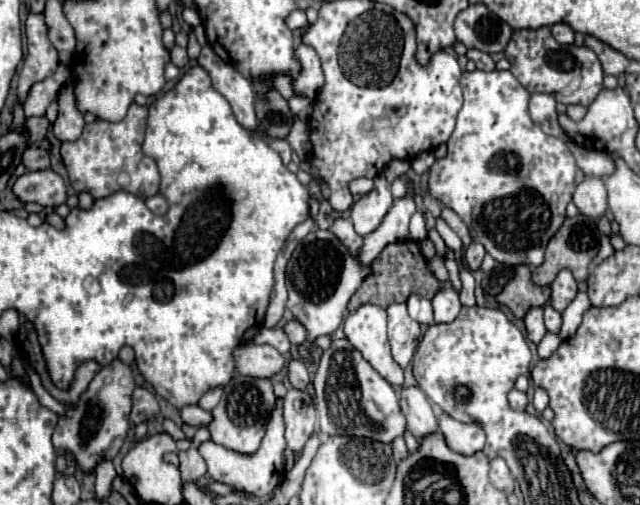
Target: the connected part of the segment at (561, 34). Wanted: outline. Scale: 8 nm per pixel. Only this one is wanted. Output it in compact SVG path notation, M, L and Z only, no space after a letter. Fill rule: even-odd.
M557 23L551 27L553 37L561 43L561 45L573 45L573 29L565 23Z

